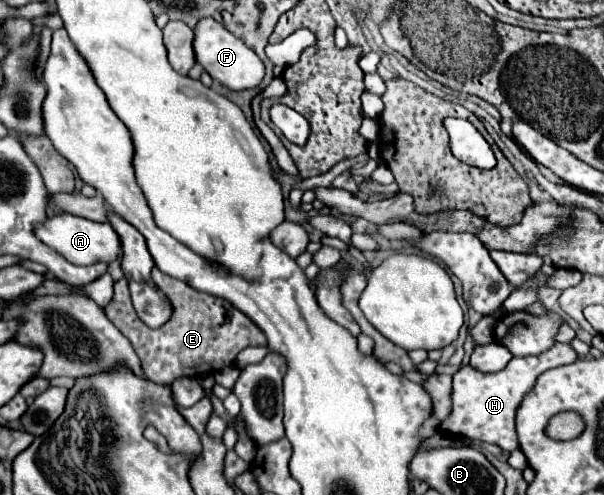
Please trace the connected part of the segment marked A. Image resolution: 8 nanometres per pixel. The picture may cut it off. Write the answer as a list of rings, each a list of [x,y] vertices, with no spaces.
[[[68,213],[54,215],[54,217],[46,219],[44,223],[34,225],[34,235],[74,265],[92,265],[92,263],[98,263],[98,261],[110,263],[120,253],[120,237],[112,229],[112,225],[96,223],[96,221],[76,217],[76,215],[68,215]]]

